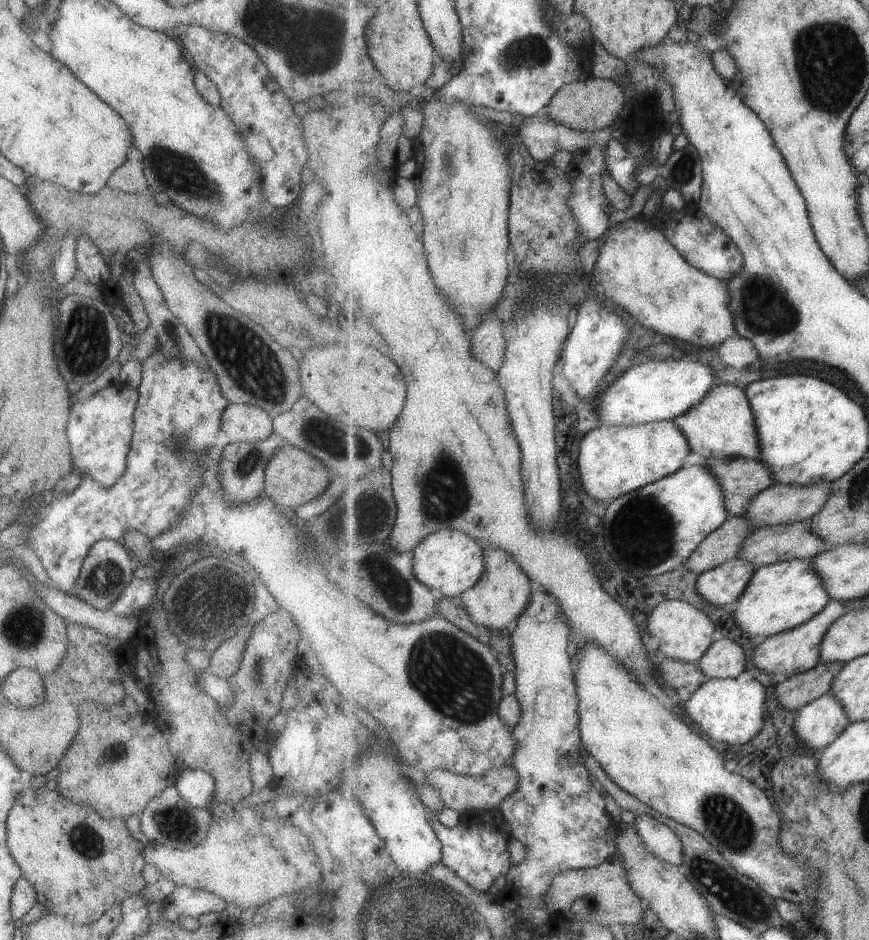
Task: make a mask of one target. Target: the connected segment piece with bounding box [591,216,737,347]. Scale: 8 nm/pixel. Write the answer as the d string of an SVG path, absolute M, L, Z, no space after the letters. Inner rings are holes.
M631 217L626 221L620 223L613 223L610 225L611 230L606 232L601 238L601 244L599 244L599 256L597 257L597 262L595 265L594 274L591 280L594 282L598 289L601 289L603 295L607 301L613 302L618 305L621 309L627 312L629 318L636 322L641 318L643 324L647 326L653 326L653 330L659 330L667 336L675 336L679 340L689 340L689 342L695 342L699 346L713 346L723 344L727 338L737 337L737 326L735 321L735 316L733 316L733 310L731 308L731 296L729 296L729 286L728 282L721 280L720 278L711 276L698 268L695 268L683 255L679 252L675 246L673 246L672 241L670 241L665 233L657 227L655 223L648 223L648 219L644 217Z

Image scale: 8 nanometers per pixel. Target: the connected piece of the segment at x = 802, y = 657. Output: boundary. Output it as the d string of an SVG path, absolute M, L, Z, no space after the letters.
M831 599L831 602L813 618L807 622L786 630L785 632L777 633L776 635L767 637L761 644L753 650L752 664L761 672L775 675L783 674L789 677L796 674L805 674L812 668L815 668L821 660L821 644L829 628L833 626L833 622L837 622L841 616L848 614L847 606L844 601Z

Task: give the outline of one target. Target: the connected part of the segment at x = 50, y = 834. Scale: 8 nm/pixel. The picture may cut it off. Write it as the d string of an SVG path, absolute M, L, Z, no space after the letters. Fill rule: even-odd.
M26 786L19 792L17 800L15 800L13 806L7 813L6 845L9 849L9 854L11 854L13 860L17 863L17 866L21 869L22 876L25 877L36 890L37 898L39 899L39 894L41 894L41 900L47 902L47 908L49 908L51 912L61 915L65 920L69 920L69 922L73 924L89 924L89 922L97 920L113 905L119 904L128 896L141 893L147 885L141 876L141 870L143 870L143 866L145 866L146 863L142 855L141 845L131 837L131 834L127 831L124 820L121 820L120 818L107 818L107 820L105 820L105 818L101 818L89 804L77 804L77 802L71 802L69 798L63 798L56 789L50 791L44 787L32 789L31 787Z

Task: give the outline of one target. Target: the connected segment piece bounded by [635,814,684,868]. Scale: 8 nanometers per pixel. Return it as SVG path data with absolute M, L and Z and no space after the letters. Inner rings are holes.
M636 814L635 826L651 854L681 868L684 863L684 844L675 830L647 814Z

